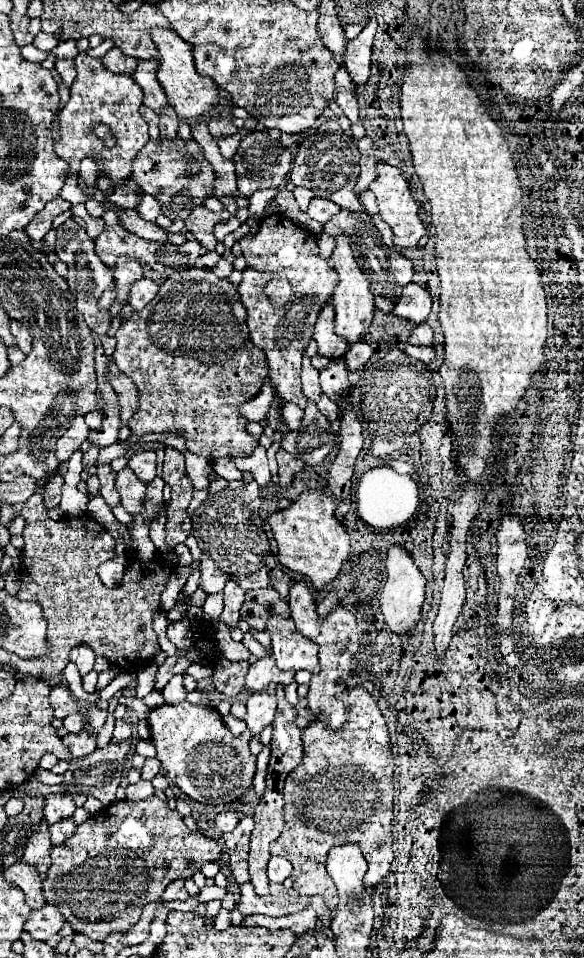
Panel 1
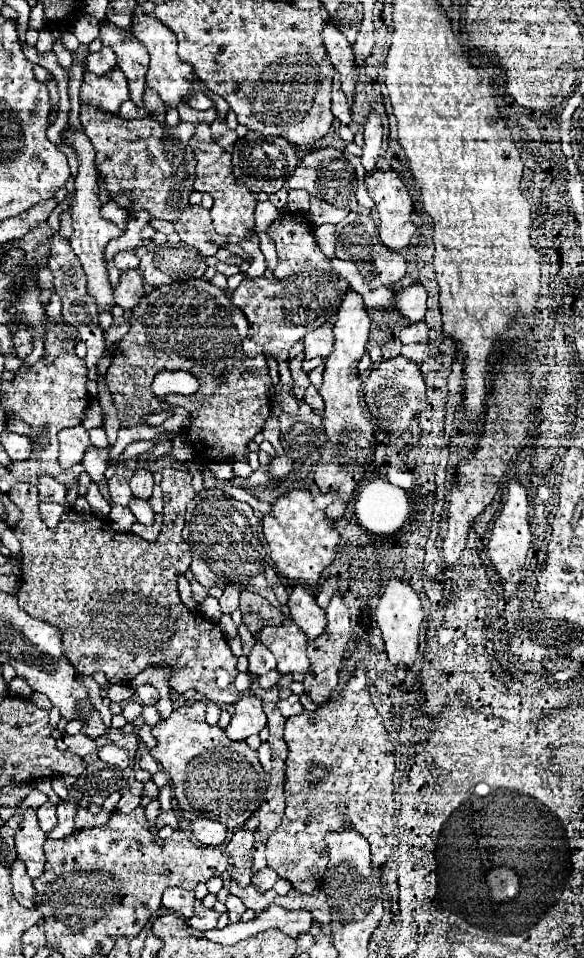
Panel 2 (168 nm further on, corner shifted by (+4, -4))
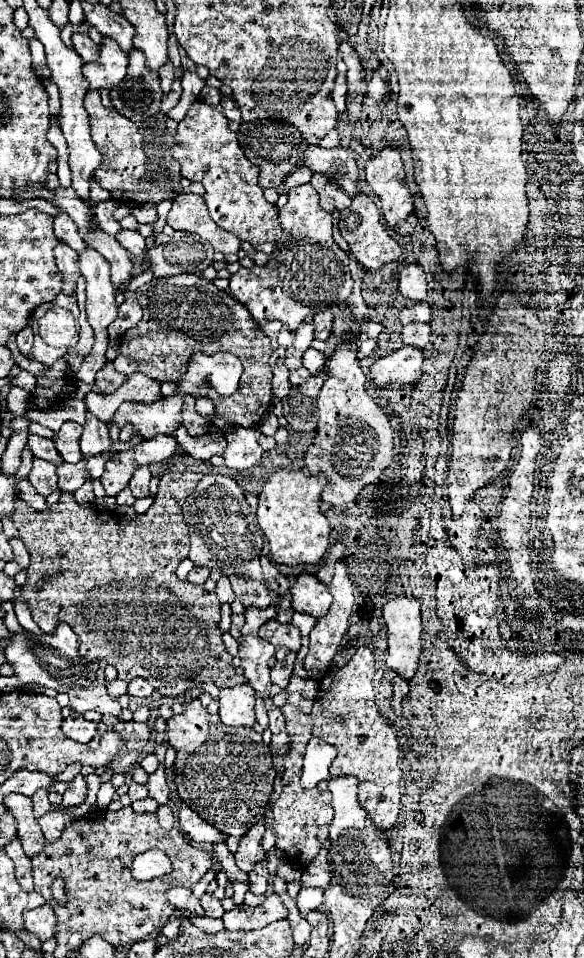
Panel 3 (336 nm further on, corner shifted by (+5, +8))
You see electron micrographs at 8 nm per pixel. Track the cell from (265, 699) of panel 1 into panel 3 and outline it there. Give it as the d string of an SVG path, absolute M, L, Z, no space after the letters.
M248 684L220 688L220 720L226 726L254 726L254 690Z

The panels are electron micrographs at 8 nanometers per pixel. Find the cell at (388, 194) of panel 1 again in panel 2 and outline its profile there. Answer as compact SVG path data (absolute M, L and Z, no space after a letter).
M377 170L377 172L367 176L367 192L369 192L369 196L375 202L375 208L379 212L379 236L381 236L381 242L391 250L403 250L405 246L409 246L409 242L411 242L411 238L415 234L415 224L411 222L413 202L409 198L409 192L403 186L401 178L391 170L389 172Z

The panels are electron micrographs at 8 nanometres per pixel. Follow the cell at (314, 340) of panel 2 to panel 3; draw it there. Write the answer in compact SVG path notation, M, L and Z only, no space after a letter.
M330 310L314 314L314 336L318 340L328 340L330 328L332 328L332 312Z

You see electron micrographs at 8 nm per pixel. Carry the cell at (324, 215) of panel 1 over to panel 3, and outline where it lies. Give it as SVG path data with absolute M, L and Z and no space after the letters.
M314 174L310 184L316 188L316 192L320 194L320 204L326 208L326 212L332 210L344 210L350 206L350 196L346 196L344 190L338 190L338 186L330 184L326 174Z

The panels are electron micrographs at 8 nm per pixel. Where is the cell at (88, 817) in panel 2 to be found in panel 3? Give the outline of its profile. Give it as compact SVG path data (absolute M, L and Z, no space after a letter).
M58 811L48 812L37 819L48 842L57 841L62 834L62 830L72 824L74 820L73 816Z

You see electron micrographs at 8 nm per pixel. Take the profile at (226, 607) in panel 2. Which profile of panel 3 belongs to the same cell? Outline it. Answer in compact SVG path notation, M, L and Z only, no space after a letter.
M222 576L220 580L218 580L218 584L216 584L216 596L218 596L218 600L220 602L234 602L234 598L236 598L236 594L232 592L232 586L230 586L230 580L226 578L226 576Z

